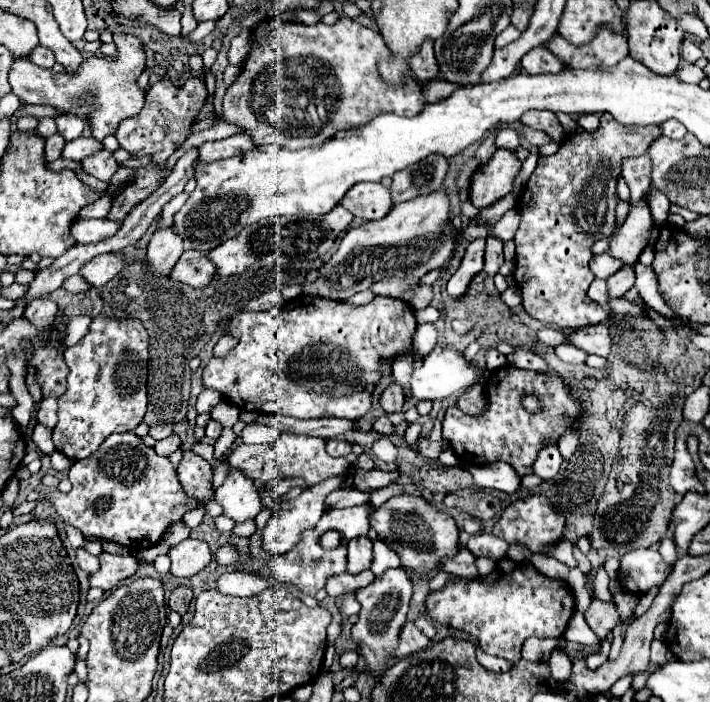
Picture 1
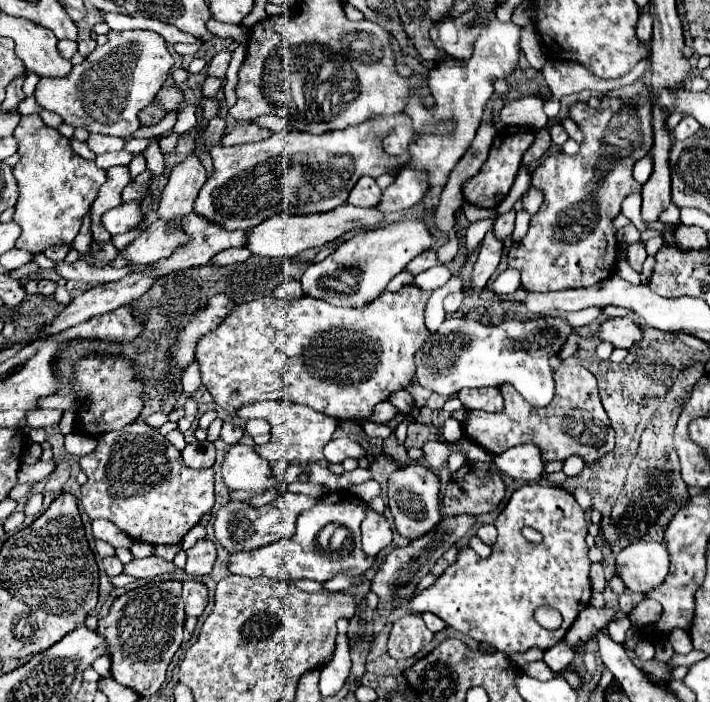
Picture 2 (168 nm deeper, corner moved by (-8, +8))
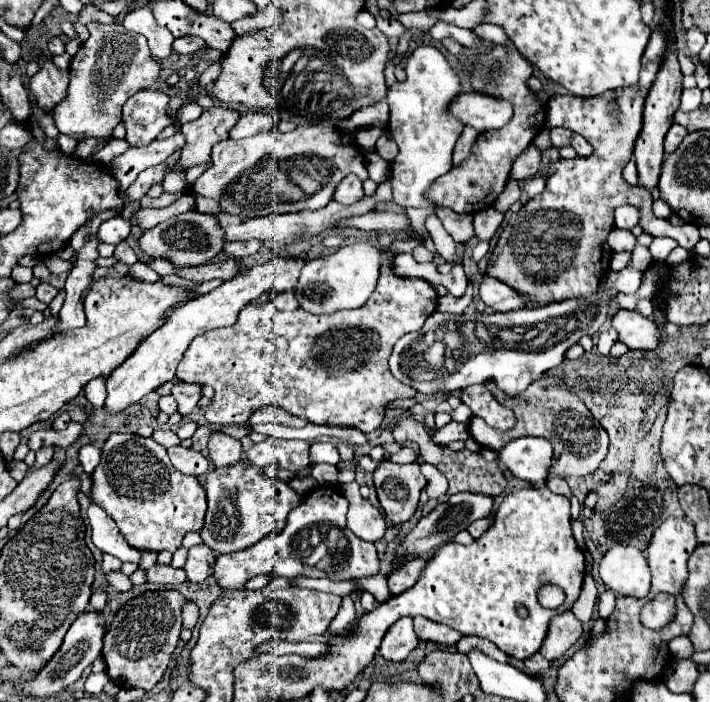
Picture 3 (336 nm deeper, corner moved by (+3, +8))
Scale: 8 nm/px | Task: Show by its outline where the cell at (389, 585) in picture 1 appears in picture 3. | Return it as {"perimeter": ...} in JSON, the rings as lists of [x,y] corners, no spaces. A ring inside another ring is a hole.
{"perimeter":[[[458,492],[458,494],[452,494],[448,502],[442,502],[438,504],[428,516],[424,516],[416,528],[406,536],[406,540],[402,542],[400,550],[398,550],[398,556],[414,556],[418,552],[428,552],[432,548],[440,548],[442,544],[450,542],[460,530],[466,530],[474,520],[478,518],[484,518],[484,516],[490,516],[492,512],[492,506],[494,506],[494,498],[488,496],[488,494],[472,494],[472,492]]]}

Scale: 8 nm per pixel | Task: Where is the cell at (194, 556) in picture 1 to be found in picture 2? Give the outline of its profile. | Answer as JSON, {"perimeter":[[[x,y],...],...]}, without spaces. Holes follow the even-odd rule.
{"perimeter":[[[201,538],[195,542],[195,546],[191,546],[187,552],[187,564],[185,564],[185,572],[191,576],[205,576],[211,572],[213,562],[217,558],[217,550],[215,544],[209,538]]]}

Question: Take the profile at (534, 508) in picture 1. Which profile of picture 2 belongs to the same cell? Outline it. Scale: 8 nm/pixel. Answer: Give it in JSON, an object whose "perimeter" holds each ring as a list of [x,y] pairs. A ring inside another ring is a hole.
{"perimeter":[[[525,484],[513,492],[505,510],[497,516],[495,526],[499,528],[499,536],[489,558],[483,560],[471,548],[463,546],[459,560],[433,586],[413,596],[409,606],[413,612],[433,612],[447,626],[469,634],[477,642],[491,644],[493,650],[505,654],[525,652],[533,646],[547,650],[565,636],[591,598],[591,560],[587,558],[589,548],[585,544],[589,522],[585,512],[573,494],[563,488]],[[523,526],[543,532],[543,542],[529,544],[521,534]],[[539,606],[561,612],[563,624],[559,630],[545,630],[535,622],[534,614]]]}

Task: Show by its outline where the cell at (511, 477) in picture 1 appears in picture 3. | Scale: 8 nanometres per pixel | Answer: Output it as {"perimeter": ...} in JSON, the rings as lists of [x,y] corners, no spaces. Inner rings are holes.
{"perimeter":[[[540,436],[518,438],[498,452],[498,462],[504,464],[516,478],[540,486],[546,484],[548,478],[552,462],[552,444]]]}

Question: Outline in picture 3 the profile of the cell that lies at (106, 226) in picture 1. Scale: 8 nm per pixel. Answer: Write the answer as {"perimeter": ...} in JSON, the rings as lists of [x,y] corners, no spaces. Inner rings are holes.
{"perimeter":[[[114,216],[114,218],[110,218],[110,220],[100,224],[100,228],[98,228],[98,240],[108,242],[108,244],[118,244],[118,242],[128,238],[130,228],[132,228],[130,220],[122,218],[122,216]]]}

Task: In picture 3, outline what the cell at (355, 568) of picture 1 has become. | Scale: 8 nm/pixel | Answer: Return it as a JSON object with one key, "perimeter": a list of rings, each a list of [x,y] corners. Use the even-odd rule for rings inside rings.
{"perimeter":[[[350,482],[342,486],[344,496],[350,500],[348,508],[348,528],[362,540],[376,542],[386,532],[386,520],[380,510],[376,510],[368,500],[360,496],[358,482]]]}

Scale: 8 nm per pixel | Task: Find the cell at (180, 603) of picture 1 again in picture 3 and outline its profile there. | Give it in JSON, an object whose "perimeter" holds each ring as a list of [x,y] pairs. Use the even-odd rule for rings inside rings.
{"perimeter":[[[186,602],[184,610],[182,610],[182,620],[184,620],[184,628],[194,628],[198,622],[198,606],[194,602]]]}

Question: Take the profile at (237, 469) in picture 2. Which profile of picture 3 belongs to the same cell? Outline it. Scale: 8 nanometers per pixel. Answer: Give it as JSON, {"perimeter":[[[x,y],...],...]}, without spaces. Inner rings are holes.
{"perimeter":[[[214,430],[210,434],[208,450],[210,450],[210,458],[212,458],[214,466],[232,466],[242,460],[240,440],[234,440],[232,436],[226,436],[218,430]]]}

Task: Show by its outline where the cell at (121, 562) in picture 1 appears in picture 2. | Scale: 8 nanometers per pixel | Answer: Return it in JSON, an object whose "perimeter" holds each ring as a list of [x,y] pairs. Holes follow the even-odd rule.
{"perimeter":[[[149,556],[149,558],[133,558],[129,564],[125,564],[125,574],[135,576],[135,578],[153,578],[153,576],[161,576],[175,570],[173,562],[165,562],[157,556]]]}

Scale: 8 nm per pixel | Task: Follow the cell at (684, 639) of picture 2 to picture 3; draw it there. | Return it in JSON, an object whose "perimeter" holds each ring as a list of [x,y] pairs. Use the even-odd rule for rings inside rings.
{"perimeter":[[[676,638],[670,642],[670,650],[676,658],[692,658],[694,654],[694,648],[692,648],[692,642],[688,638]]]}

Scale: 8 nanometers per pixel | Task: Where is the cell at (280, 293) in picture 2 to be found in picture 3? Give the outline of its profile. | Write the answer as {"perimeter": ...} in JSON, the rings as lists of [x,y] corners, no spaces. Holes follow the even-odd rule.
{"perimeter":[[[294,292],[276,294],[272,302],[274,302],[274,306],[276,306],[278,310],[296,310],[296,308],[298,308],[298,300],[296,300]]]}

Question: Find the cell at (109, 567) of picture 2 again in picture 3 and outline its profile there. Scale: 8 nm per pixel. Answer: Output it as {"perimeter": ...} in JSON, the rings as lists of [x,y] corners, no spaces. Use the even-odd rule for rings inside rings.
{"perimeter":[[[108,572],[106,578],[108,578],[108,584],[118,592],[128,592],[134,586],[132,580],[128,576],[124,576],[122,572]]]}

